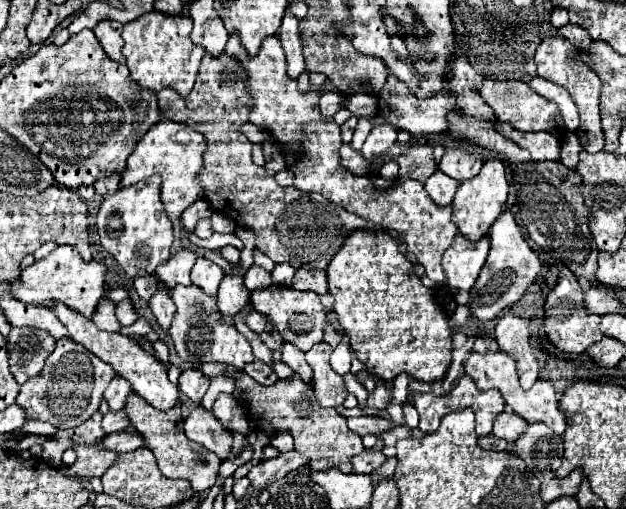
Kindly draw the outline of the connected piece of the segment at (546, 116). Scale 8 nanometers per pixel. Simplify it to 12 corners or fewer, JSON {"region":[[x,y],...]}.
{"region":[[522,80],[482,82],[500,122],[562,138],[558,106]]}

